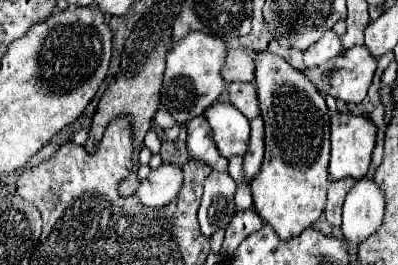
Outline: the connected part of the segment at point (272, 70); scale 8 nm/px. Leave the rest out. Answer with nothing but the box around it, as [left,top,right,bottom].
[251,52,329,240]

